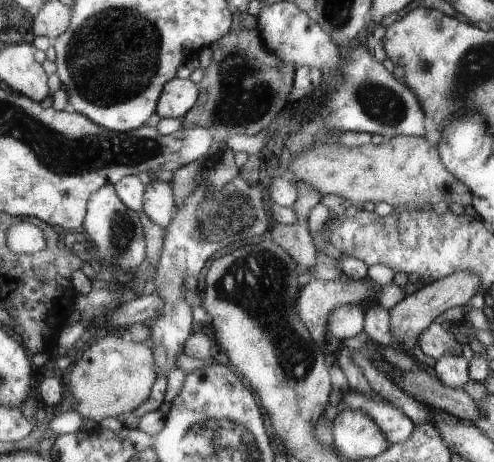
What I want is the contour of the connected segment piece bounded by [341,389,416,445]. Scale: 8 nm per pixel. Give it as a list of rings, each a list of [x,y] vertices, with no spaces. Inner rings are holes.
[[[350,389],[342,394],[341,404],[343,408],[364,410],[364,414],[370,415],[379,424],[392,445],[406,442],[415,432],[416,424],[412,422],[412,419],[408,418],[400,407],[394,406],[386,399],[376,400]]]

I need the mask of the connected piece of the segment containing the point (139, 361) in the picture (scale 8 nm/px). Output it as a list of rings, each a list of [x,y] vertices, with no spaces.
[[[117,332],[92,343],[75,358],[73,368],[68,374],[68,388],[76,410],[82,418],[100,423],[107,417],[117,418],[124,412],[138,409],[154,388],[159,374],[156,374],[155,351],[150,344],[137,343]]]

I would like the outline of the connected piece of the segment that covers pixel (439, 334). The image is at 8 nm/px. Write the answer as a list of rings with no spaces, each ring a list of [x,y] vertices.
[[[433,322],[419,338],[420,350],[438,362],[446,352],[462,356],[463,345],[458,342],[456,336],[446,330],[441,324]]]

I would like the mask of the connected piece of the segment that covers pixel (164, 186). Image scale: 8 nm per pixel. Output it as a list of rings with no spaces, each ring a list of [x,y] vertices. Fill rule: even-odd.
[[[152,177],[146,185],[146,196],[143,197],[142,212],[152,222],[165,229],[172,222],[176,209],[170,184],[160,182],[156,177]]]

